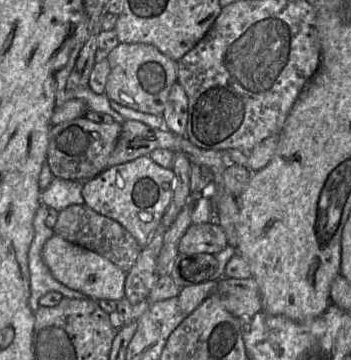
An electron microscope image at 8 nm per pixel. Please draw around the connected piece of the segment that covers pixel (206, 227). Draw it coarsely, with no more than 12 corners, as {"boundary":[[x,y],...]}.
{"boundary":[[216,221],[191,224],[178,253],[216,255],[227,245]]}

